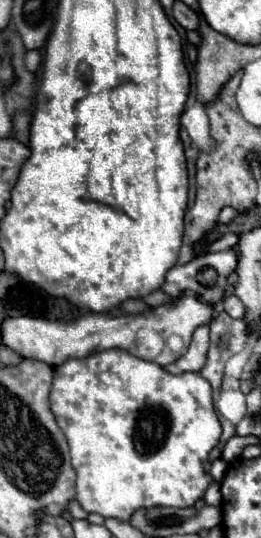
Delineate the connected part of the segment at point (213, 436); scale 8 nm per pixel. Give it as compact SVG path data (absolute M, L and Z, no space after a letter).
M108 349L94 355L88 355L84 359L68 359L62 365L54 369L54 381L50 387L50 403L52 413L58 421L58 427L62 429L72 457L72 467L76 471L76 499L88 513L98 513L102 517L114 517L118 521L130 521L134 511L148 509L148 507L192 507L198 499L202 499L206 487L212 483L212 477L204 473L204 463L208 461L210 451L218 445L222 427L214 411L212 403L212 389L210 383L200 373L184 373L184 375L172 375L164 371L158 363L138 359L122 349Z

